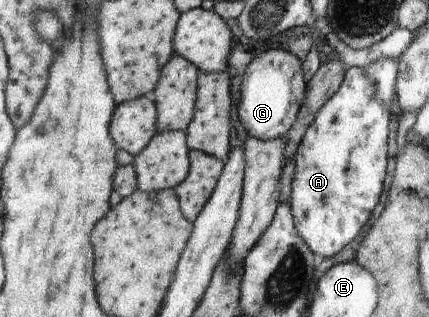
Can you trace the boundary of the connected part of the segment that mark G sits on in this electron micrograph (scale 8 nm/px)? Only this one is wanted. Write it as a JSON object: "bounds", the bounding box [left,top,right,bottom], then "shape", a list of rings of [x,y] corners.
{"bounds":[238,48,306,140],"shape":[[[268,48],[256,56],[244,72],[238,107],[240,122],[258,140],[280,139],[292,128],[305,98],[306,84],[296,55],[281,48]]]}

